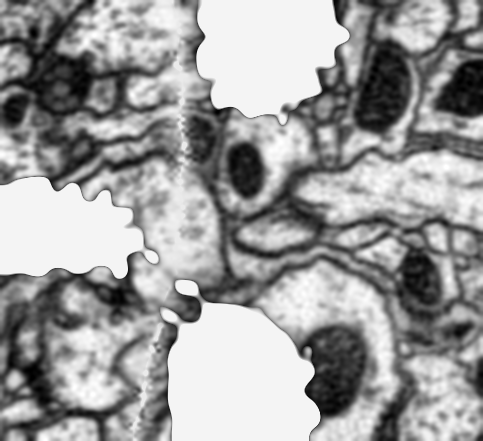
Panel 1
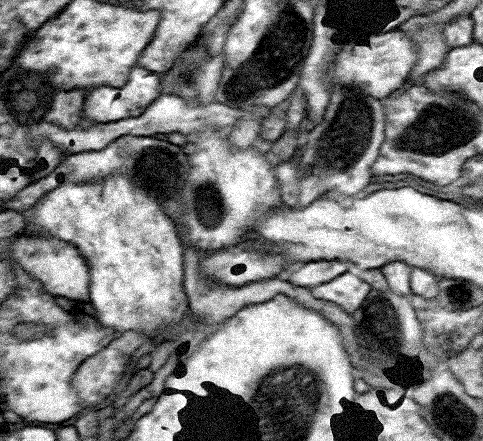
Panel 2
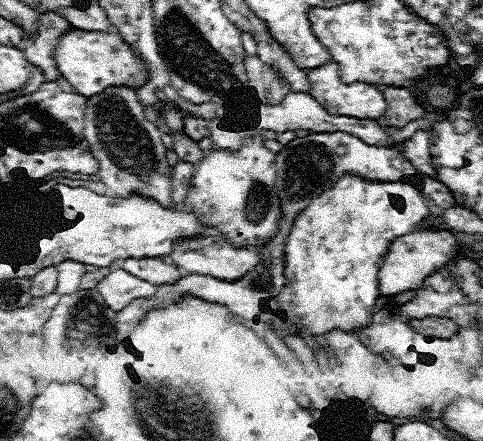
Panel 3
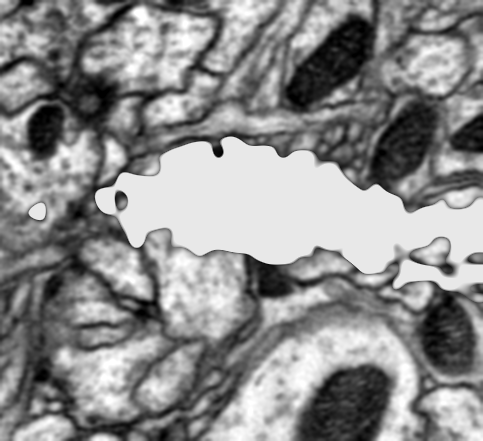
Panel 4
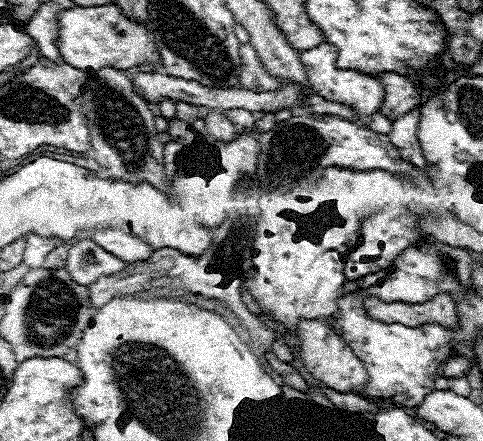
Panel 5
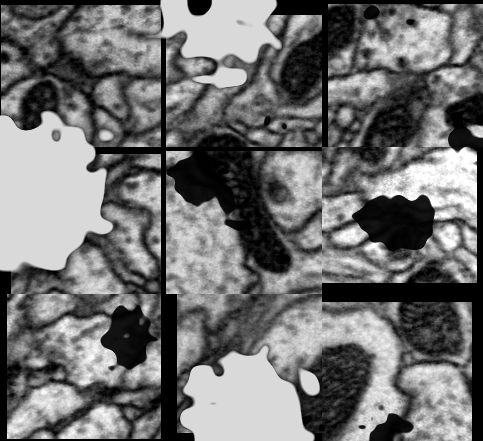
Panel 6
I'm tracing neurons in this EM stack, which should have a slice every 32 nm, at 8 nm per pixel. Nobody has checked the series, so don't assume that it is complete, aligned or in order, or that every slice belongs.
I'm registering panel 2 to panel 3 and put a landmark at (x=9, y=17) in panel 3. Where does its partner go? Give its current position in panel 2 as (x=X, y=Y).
(x=456, y=20)

